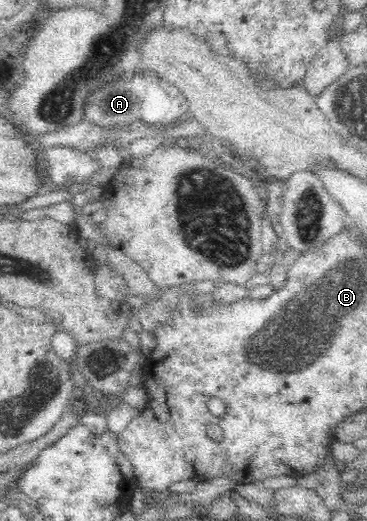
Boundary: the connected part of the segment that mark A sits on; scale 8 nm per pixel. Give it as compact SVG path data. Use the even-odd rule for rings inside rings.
M145 72L145 74L131 74L131 80L111 80L107 86L101 86L99 90L95 90L87 102L85 102L85 114L83 119L93 121L101 127L117 127L121 128L130 125L133 121L147 122L149 125L169 125L176 122L181 114L185 114L189 110L185 95L170 81L161 80L157 74Z

